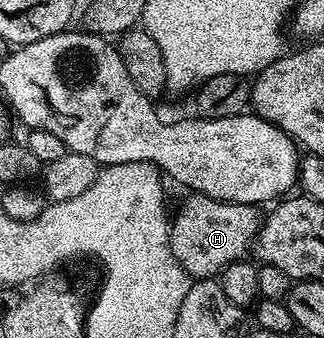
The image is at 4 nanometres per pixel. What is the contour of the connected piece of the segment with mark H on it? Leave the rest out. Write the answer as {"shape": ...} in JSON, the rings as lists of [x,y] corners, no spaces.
{"shape":[[[190,193],[189,199],[172,215],[169,224],[169,247],[175,260],[189,273],[190,279],[216,279],[227,264],[242,261],[250,253],[263,214],[257,206],[215,200],[206,194]]]}

